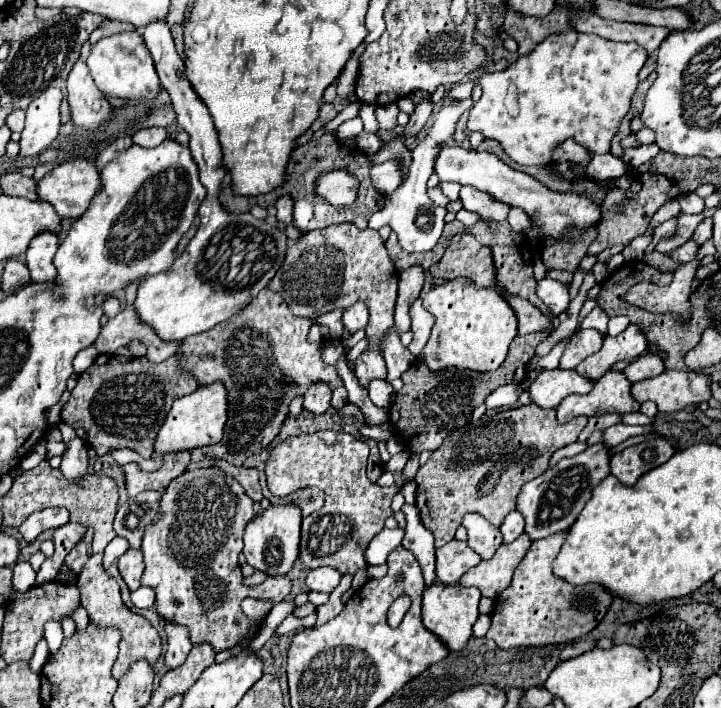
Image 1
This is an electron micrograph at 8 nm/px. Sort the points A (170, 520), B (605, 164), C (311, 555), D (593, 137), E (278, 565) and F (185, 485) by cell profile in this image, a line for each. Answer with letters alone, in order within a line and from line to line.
A F
B
C
D
E

